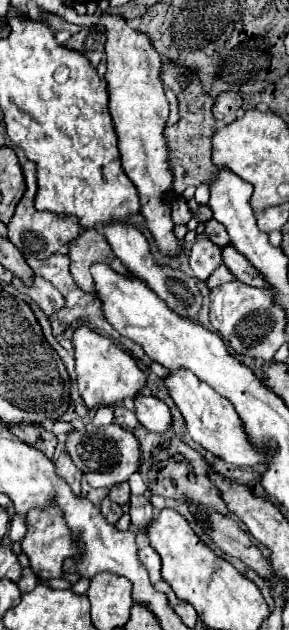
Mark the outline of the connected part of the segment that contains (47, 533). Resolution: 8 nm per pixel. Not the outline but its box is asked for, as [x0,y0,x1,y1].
[20,506,76,578]

